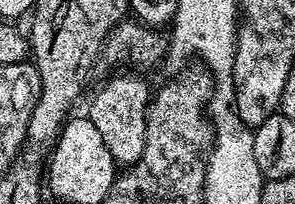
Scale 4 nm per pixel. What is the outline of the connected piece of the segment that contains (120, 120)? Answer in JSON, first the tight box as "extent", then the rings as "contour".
{"extent":[88,77,151,166],"contour":[[[114,77],[95,91],[94,98],[90,101],[88,116],[96,131],[100,131],[104,147],[108,147],[115,166],[135,165],[140,155],[144,155],[146,109],[150,106],[151,96],[151,86],[146,86],[142,77]]]}

